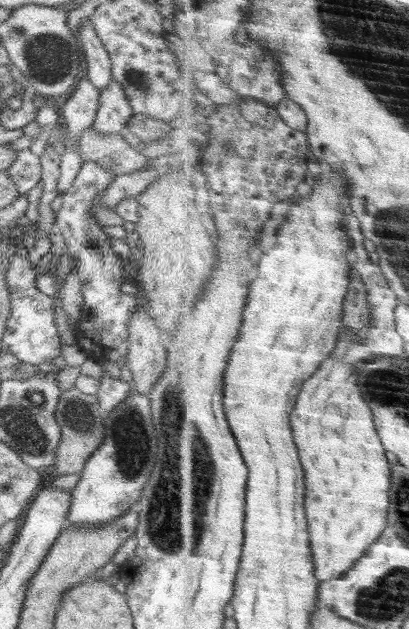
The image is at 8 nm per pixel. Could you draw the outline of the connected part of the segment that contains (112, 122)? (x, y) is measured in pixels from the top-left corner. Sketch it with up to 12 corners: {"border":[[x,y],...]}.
{"border":[[112,80],[99,91],[92,127],[122,134],[134,113]]}

